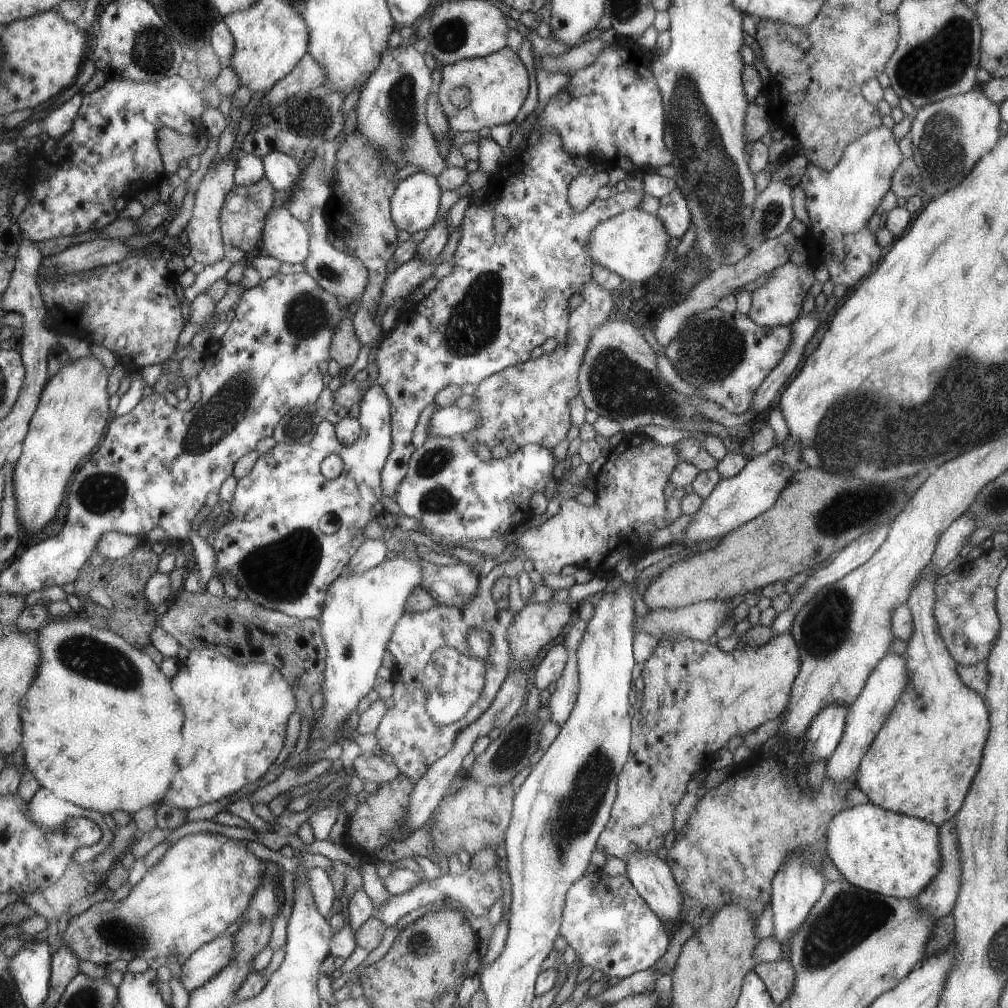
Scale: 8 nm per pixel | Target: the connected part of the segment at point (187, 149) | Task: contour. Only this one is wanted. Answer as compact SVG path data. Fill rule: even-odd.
M168 125L158 131L158 145L168 176L177 172L182 160L187 160L194 154L204 156L211 147L207 136L194 133L183 134Z

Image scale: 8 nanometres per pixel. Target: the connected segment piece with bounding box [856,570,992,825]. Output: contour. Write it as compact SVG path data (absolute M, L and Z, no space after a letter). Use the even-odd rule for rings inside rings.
M926 570L920 574L918 586L913 588L906 604L913 614L914 630L906 650L906 660L910 668L909 682L898 699L897 706L890 712L885 726L878 732L877 738L870 744L868 754L862 759L857 771L857 787L866 794L869 802L880 808L930 821L940 825L951 820L961 810L980 770L984 758L985 744L988 742L992 725L988 703L984 696L967 686L957 672L957 661L949 651L945 639L941 636L934 616L934 604L937 602L937 582L939 574Z

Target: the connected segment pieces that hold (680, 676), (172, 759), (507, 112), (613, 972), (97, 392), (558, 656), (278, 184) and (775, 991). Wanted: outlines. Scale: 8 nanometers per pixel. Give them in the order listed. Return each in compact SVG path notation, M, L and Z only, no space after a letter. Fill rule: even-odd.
M789 630L756 648L746 648L744 642L738 642L731 653L710 642L694 639L659 641L652 656L643 662L643 703L634 713L632 754L618 777L617 800L613 804L612 818L598 840L598 850L606 858L616 856L624 862L638 850L658 850L666 832L672 828L674 808L682 800L688 780L700 770L700 758L720 750L732 736L744 736L748 730L780 717L789 706L793 683L800 672L800 646Z
M60 617L52 618L46 630L34 631L30 634L40 646L42 646L42 666L38 672L38 678L34 686L26 694L22 702L22 720L24 720L24 740L21 749L23 750L24 762L30 772L40 780L42 788L48 788L63 799L79 804L91 811L98 811L104 814L114 814L118 810L124 810L134 815L142 806L154 806L160 802L172 781L177 778L180 770L177 765L177 755L180 754L182 743L184 742L185 709L182 708L181 701L177 699L173 691L172 680L166 678L154 660L130 644L126 637L120 636L115 630L100 629L89 619L75 618L66 620Z
M508 47L488 56L460 60L441 67L441 69L442 80L437 92L438 101L449 122L449 128L455 133L480 132L482 128L492 128L492 126L512 122L522 108L528 90L530 90L526 66L518 57L518 53ZM454 88L466 88L470 91L469 95L472 100L468 107L457 108L452 104L450 92Z
M602 869L582 876L569 888L568 898L565 899L560 934L574 948L580 964L604 972L610 982L652 967L659 958L664 956L671 939L664 924L660 922L660 918L650 910L650 906L638 894L627 875L610 876Z
M94 355L72 360L48 382L10 479L18 494L22 531L28 528L28 536L34 536L58 516L72 478L102 444L114 418L108 382L106 366Z
M562 644L552 646L536 667L536 674L534 674L536 688L542 691L551 683L556 683L564 674L568 662L569 654L565 646Z
M270 152L264 156L265 175L277 190L289 190L298 182L303 164L283 152Z
M780 959L774 962L760 962L753 970L765 981L766 988L778 1006L792 994L797 973L791 960Z

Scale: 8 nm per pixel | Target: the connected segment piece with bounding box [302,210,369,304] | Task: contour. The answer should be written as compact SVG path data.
M314 210L309 223L309 255L302 262L306 272L314 277L314 280L317 280L317 283L323 289L326 289L326 292L334 293L337 300L348 304L354 302L354 300L360 300L369 280L366 266L356 255L346 254L346 252L333 247L332 243L328 241L326 237L328 228L323 211Z

